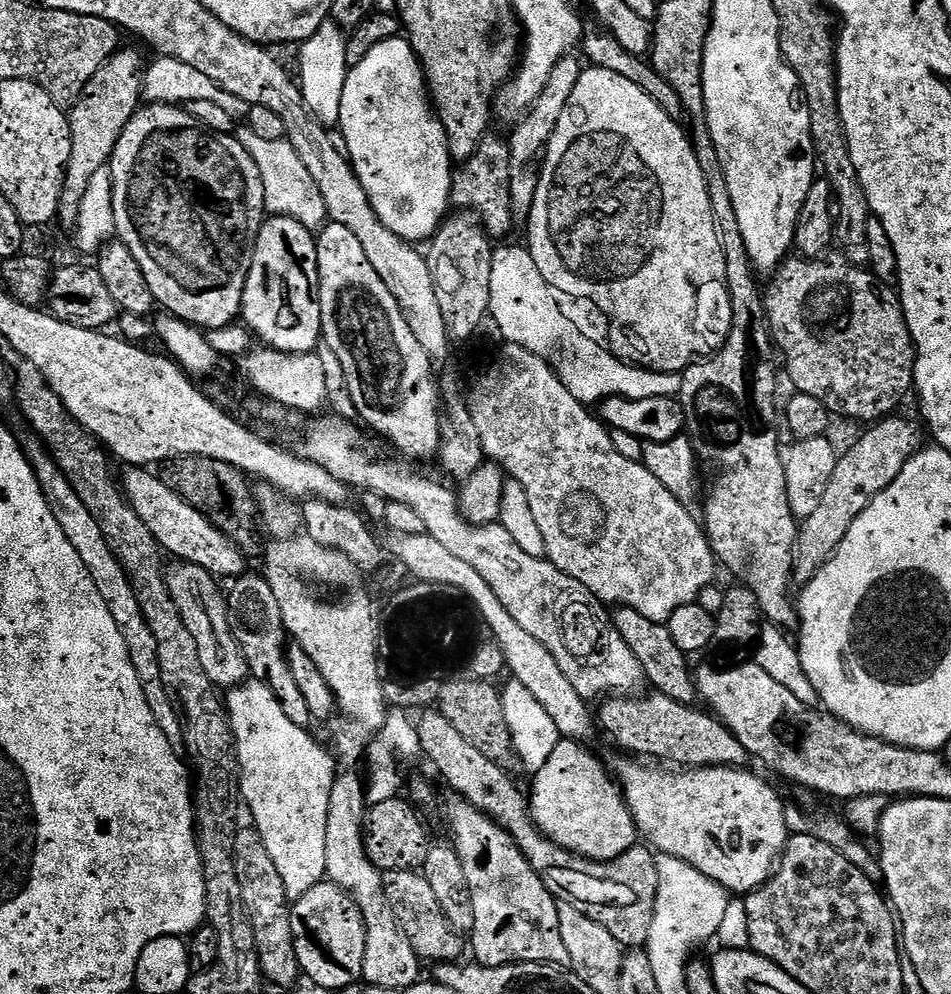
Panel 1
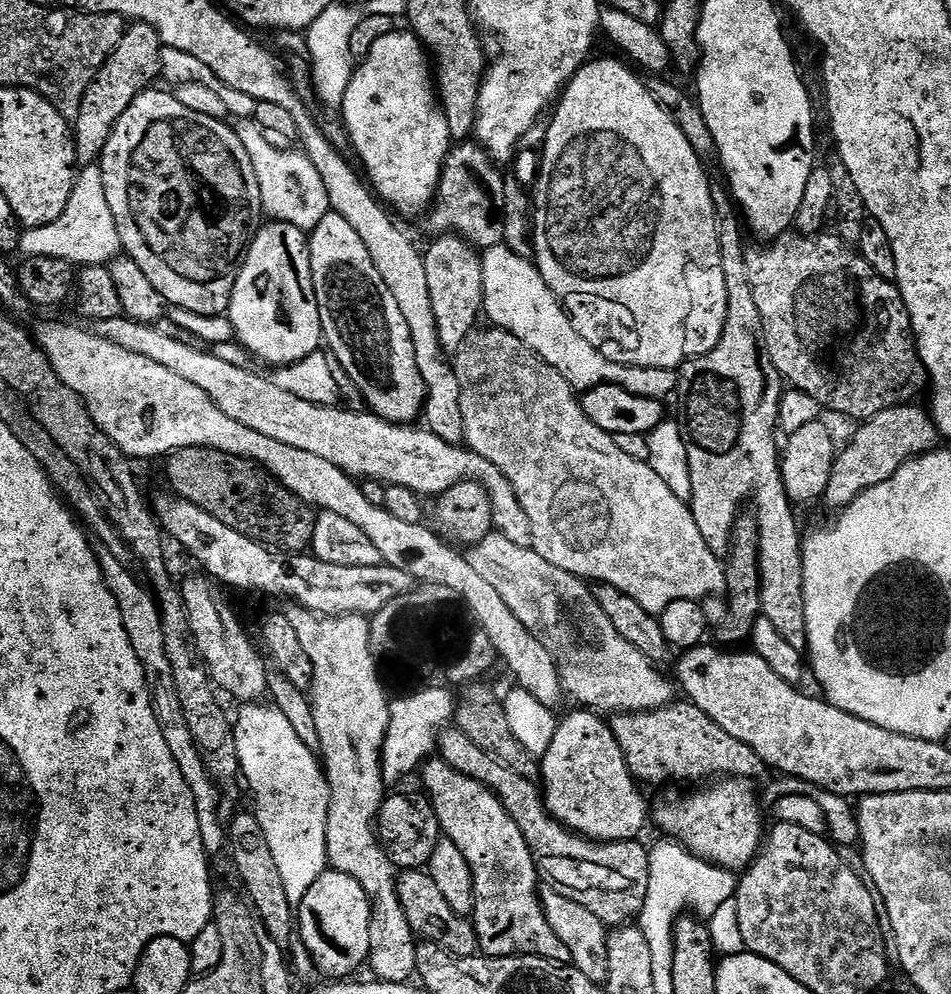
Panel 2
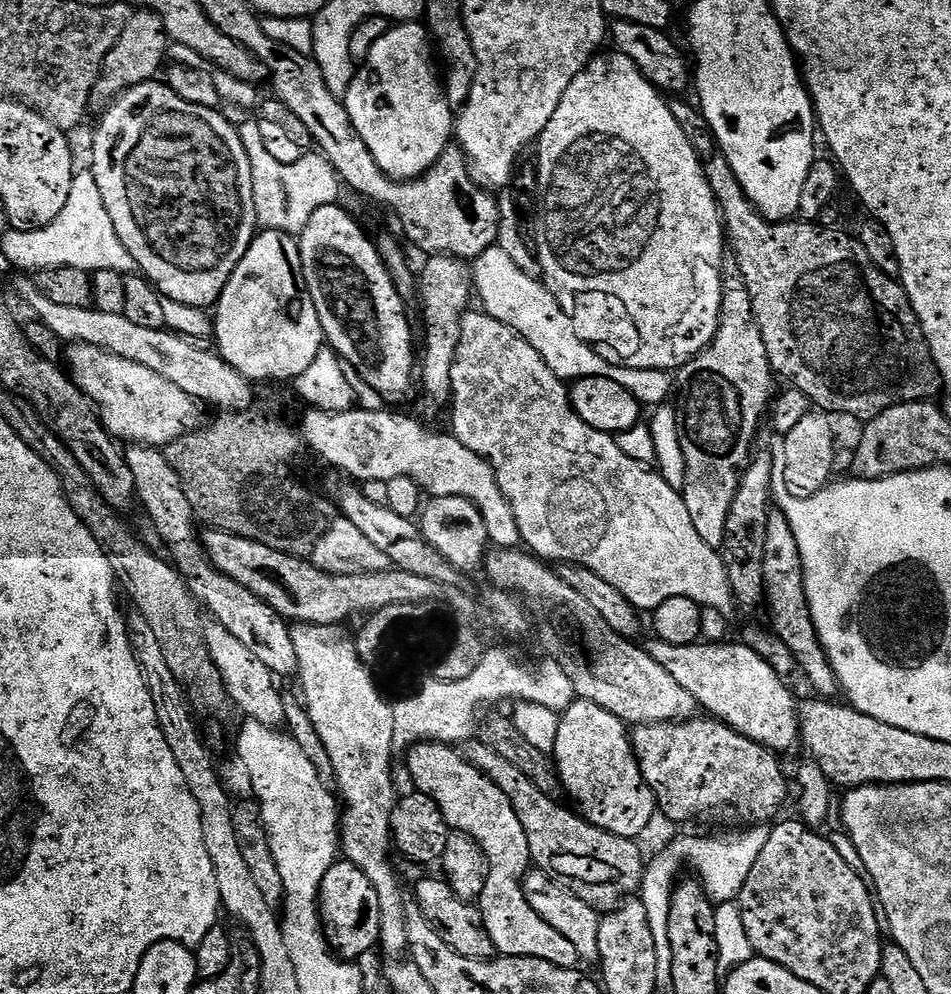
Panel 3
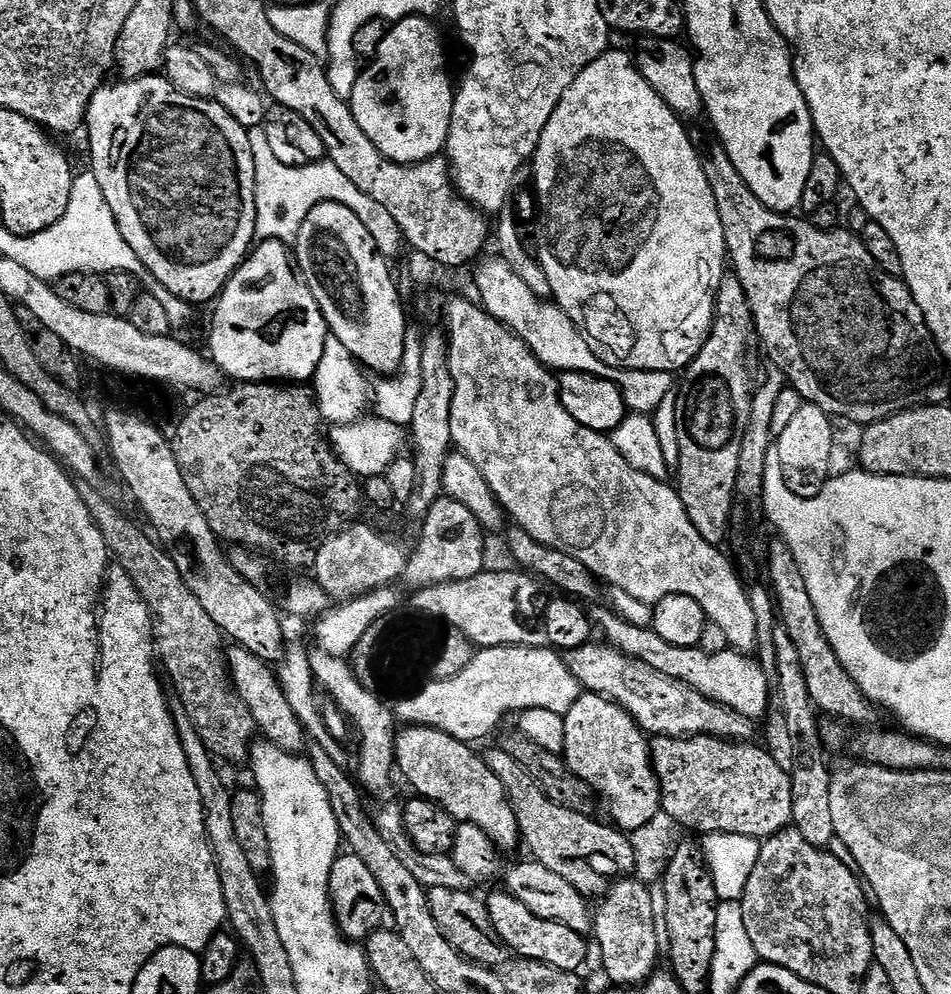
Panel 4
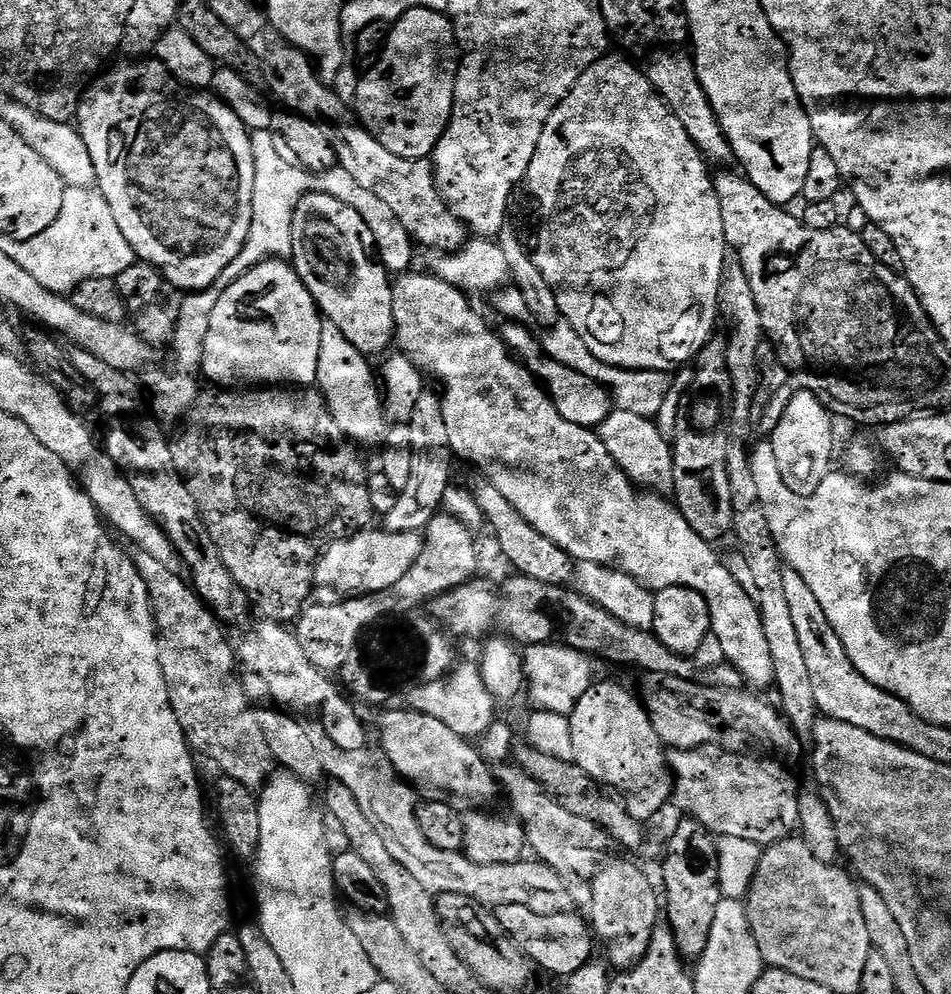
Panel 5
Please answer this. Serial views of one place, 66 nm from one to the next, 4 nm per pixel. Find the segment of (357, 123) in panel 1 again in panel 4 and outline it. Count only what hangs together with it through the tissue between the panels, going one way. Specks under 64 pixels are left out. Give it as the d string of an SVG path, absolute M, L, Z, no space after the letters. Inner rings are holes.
M407 16L389 27L376 56L361 71L351 98L362 134L396 164L421 164L445 151L452 117L454 80L448 77L444 40L431 19Z

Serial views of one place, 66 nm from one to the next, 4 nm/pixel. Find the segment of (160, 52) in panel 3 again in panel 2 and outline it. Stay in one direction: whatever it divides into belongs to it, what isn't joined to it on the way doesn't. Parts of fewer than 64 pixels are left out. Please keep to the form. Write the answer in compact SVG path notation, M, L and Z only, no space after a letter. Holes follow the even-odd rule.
M129 23L124 30L122 42L110 54L110 58L98 70L94 82L82 98L82 106L74 121L74 139L76 141L76 162L80 166L92 166L100 159L106 142L122 114L138 98L138 94L157 83L162 76L160 67L160 49L162 45L158 32L148 24Z

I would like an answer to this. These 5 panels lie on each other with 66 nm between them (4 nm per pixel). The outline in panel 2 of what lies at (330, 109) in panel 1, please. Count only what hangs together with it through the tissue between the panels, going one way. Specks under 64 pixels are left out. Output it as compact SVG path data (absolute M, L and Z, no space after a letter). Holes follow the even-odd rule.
M333 2L326 10L322 10L322 14L318 14L318 18L314 18L312 25L306 29L306 35L304 32L275 33L276 44L282 51L293 52L296 58L304 58L300 56L308 52L312 91L315 99L320 99L328 108L343 109L346 90L350 86L354 71L354 61L350 54L350 34L354 34L354 26L358 26L361 15L361 9Z

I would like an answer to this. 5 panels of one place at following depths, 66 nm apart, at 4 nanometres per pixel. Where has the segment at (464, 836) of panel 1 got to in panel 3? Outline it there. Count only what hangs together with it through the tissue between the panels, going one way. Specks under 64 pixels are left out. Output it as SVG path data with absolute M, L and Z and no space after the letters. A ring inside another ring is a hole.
M417 744L407 753L408 772L412 775L415 791L426 794L438 802L449 829L467 832L488 860L486 886L478 907L482 922L486 922L486 934L494 942L500 956L533 956L542 958L554 966L575 968L581 963L578 950L550 922L537 914L524 897L524 876L530 870L532 855L530 842L526 842L526 830L510 806L510 798L498 790L498 786L482 770L478 770L465 758L463 751L451 744Z

